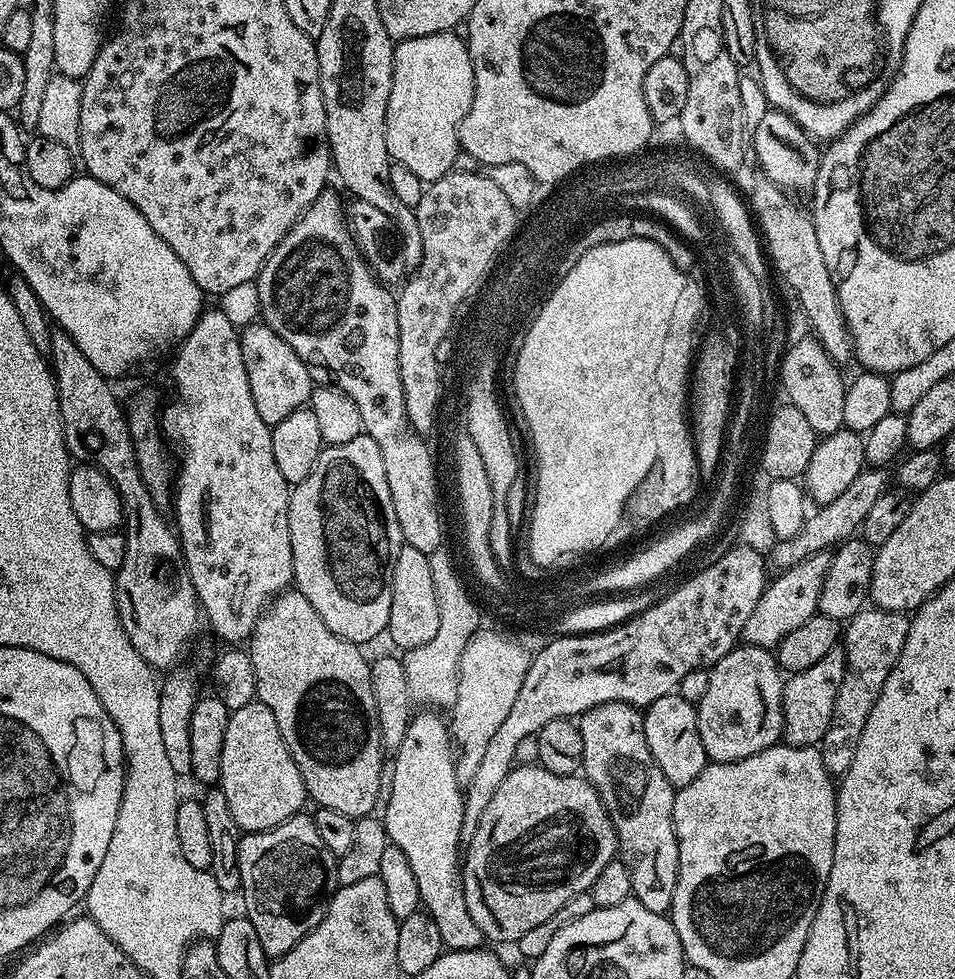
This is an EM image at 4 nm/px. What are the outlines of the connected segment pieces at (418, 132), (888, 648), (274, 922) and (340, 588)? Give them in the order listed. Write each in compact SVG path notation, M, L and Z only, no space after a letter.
M455 31L426 34L422 38L399 41L392 49L392 85L390 102L386 106L388 155L425 182L442 178L457 167L456 155L459 157L462 152L460 124L466 118L474 98L474 70L468 46L456 35Z
M865 606L843 625L846 674L836 690L832 721L818 745L822 762L834 778L843 777L850 770L850 762L854 762L854 753L858 751L858 742L862 738L862 726L866 726L866 718L870 718L870 710L874 710L874 702L878 694L882 694L882 686L886 686L886 678L890 678L890 670L902 654L909 623L905 613Z
M297 814L286 822L265 832L244 832L238 846L238 870L240 871L240 892L244 896L243 911L262 942L262 950L269 958L275 958L294 950L326 914L336 893L336 862L338 857L326 850L326 842L316 829L316 821L311 815Z
M362 434L350 442L325 447L316 460L314 470L310 470L307 478L291 489L288 517L290 546L294 550L292 578L295 591L300 592L314 610L318 610L322 622L326 622L334 634L352 644L367 645L367 640L374 639L379 632L381 635L388 627L394 562L398 562L398 550L404 543L378 442Z

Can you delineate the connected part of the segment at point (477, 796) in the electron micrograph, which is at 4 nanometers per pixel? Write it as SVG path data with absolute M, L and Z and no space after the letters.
M737 543L729 547L728 552L718 562L699 569L685 584L680 584L669 596L657 599L642 612L636 613L631 620L617 624L603 632L590 632L583 635L559 635L549 639L540 653L531 657L526 667L526 682L522 682L522 690L518 690L518 698L514 698L514 706L510 706L510 714L506 715L502 724L486 746L486 754L478 765L474 778L466 785L464 792L464 813L462 814L461 841L474 838L474 830L478 830L478 822L482 822L482 814L487 804L494 798L498 786L506 782L512 773L518 742L527 736L535 736L546 726L546 722L579 718L592 708L603 708L605 704L630 704L634 708L645 709L658 698L673 695L679 689L682 678L699 668L708 670L717 664L726 654L741 643L744 627L758 606L758 598L762 598L770 579L770 572L764 569L766 556L752 544Z

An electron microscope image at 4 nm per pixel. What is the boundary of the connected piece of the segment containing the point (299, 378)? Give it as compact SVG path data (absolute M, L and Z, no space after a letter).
M263 322L248 325L240 332L240 349L242 362L246 366L246 374L250 382L250 394L254 398L262 422L270 426L282 422L282 418L290 418L294 410L305 407L312 399L314 381L310 366L270 326Z

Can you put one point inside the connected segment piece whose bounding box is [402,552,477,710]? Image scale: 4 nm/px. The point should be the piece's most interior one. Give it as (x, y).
(432, 671)

